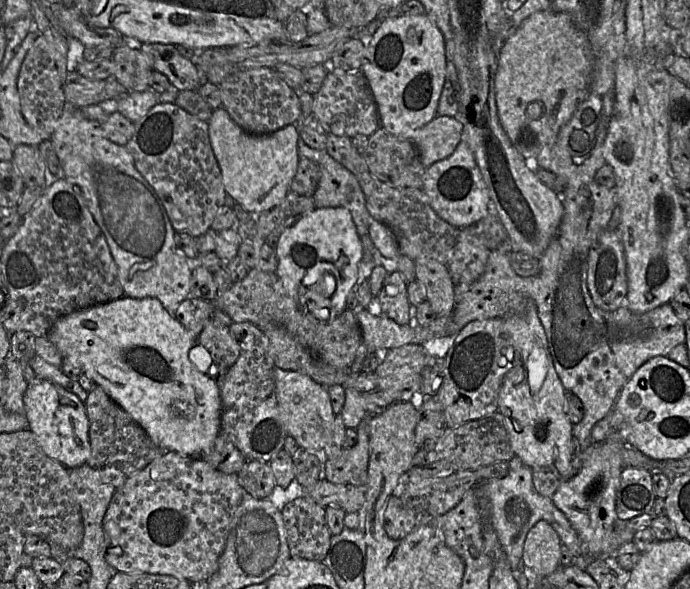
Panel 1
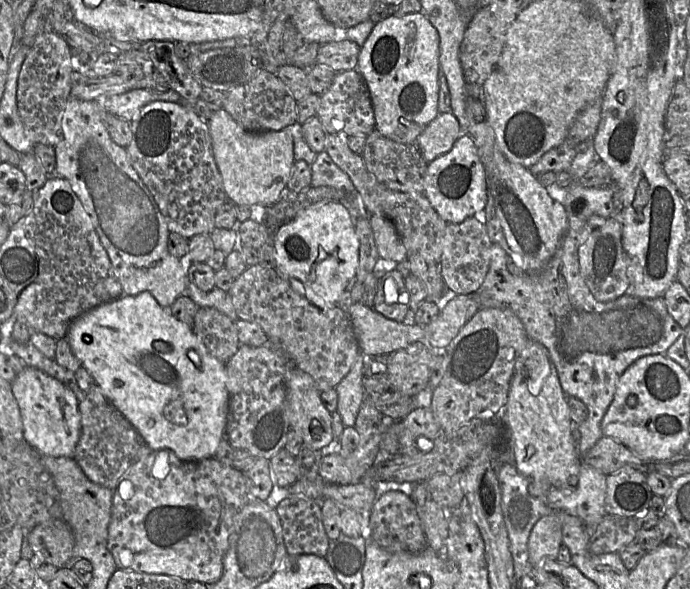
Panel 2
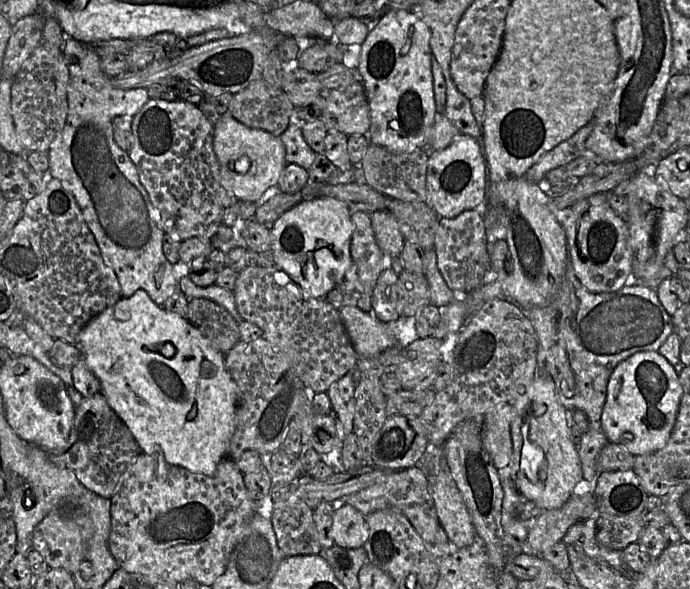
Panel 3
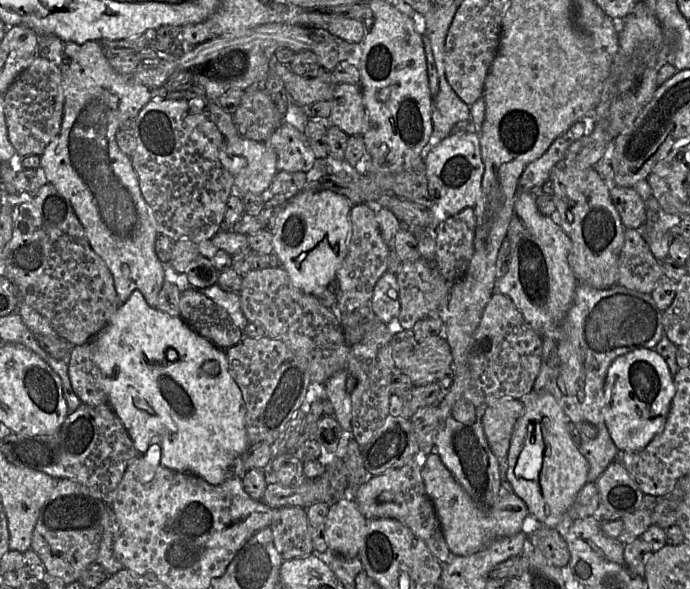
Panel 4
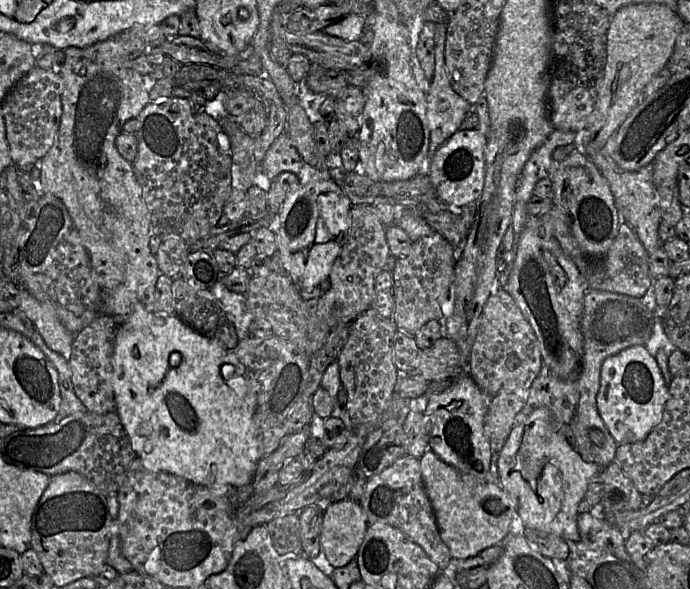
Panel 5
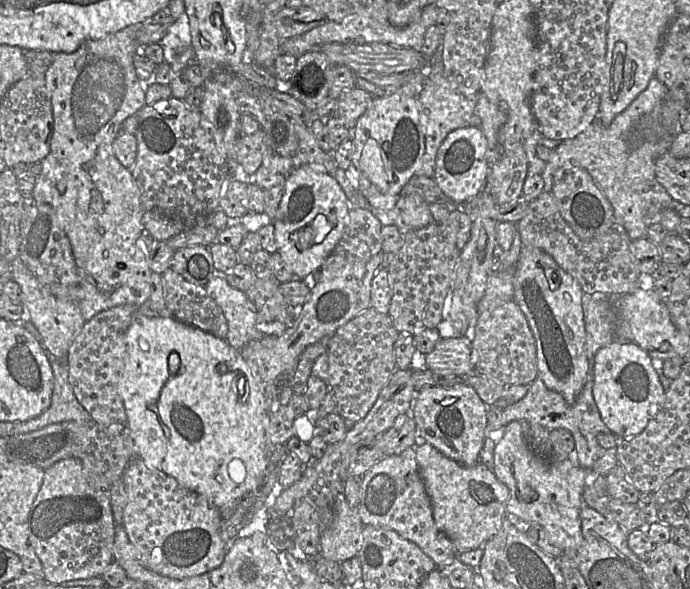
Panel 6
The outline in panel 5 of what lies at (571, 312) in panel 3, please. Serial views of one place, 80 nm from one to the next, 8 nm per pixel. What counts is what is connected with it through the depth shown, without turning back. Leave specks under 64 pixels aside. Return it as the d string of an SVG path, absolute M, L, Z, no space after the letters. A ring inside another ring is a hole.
M588 289L584 296L584 308L581 321L583 335L583 355L578 373L571 379L559 379L542 363L540 373L533 381L527 401L517 414L514 425L525 421L537 408L547 408L557 425L569 425L576 438L576 451L586 462L594 462L602 469L615 460L618 444L610 435L599 415L596 396L600 387L600 372L604 360L620 351L636 346L645 345L651 338L654 326L662 321L656 311L650 308L647 300L630 296ZM597 428L605 436L604 445L594 445L588 432Z

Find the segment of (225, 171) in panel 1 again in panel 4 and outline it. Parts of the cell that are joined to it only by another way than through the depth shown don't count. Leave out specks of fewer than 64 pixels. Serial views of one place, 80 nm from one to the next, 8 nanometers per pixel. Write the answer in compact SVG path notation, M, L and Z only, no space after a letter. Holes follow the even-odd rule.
M241 136L227 138L220 150L220 159L234 179L238 194L262 195L278 173L277 155L267 142Z

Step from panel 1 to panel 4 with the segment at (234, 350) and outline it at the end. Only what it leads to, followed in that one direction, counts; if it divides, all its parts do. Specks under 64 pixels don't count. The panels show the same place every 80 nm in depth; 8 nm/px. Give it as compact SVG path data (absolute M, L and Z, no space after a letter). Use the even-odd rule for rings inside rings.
M198 289L181 291L179 312L188 326L221 349L235 346L243 337L228 312Z

